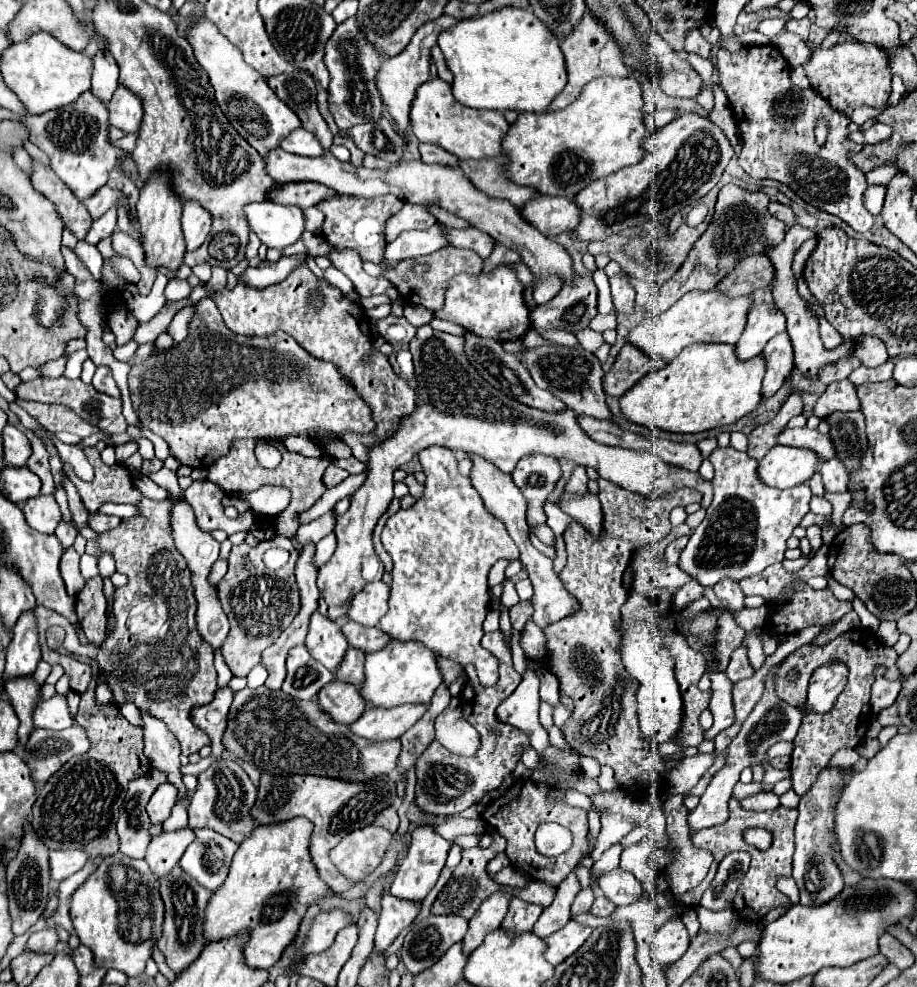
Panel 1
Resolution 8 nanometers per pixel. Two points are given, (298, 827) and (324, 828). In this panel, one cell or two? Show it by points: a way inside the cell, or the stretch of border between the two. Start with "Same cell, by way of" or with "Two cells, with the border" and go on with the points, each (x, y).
Two cells, with the border (271, 823), (287, 821), (296, 817), (308, 818), (308, 821), (311, 821), (312, 825), (314, 825), (310, 841), (312, 856)

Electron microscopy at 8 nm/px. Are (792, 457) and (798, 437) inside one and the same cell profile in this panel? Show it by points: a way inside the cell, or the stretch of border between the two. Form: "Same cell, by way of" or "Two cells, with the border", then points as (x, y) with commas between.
Two cells, with the border (777, 444), (784, 444), (785, 446), (794, 446), (795, 448), (808, 448), (809, 450), (814, 450), (822, 458), (822, 461)

